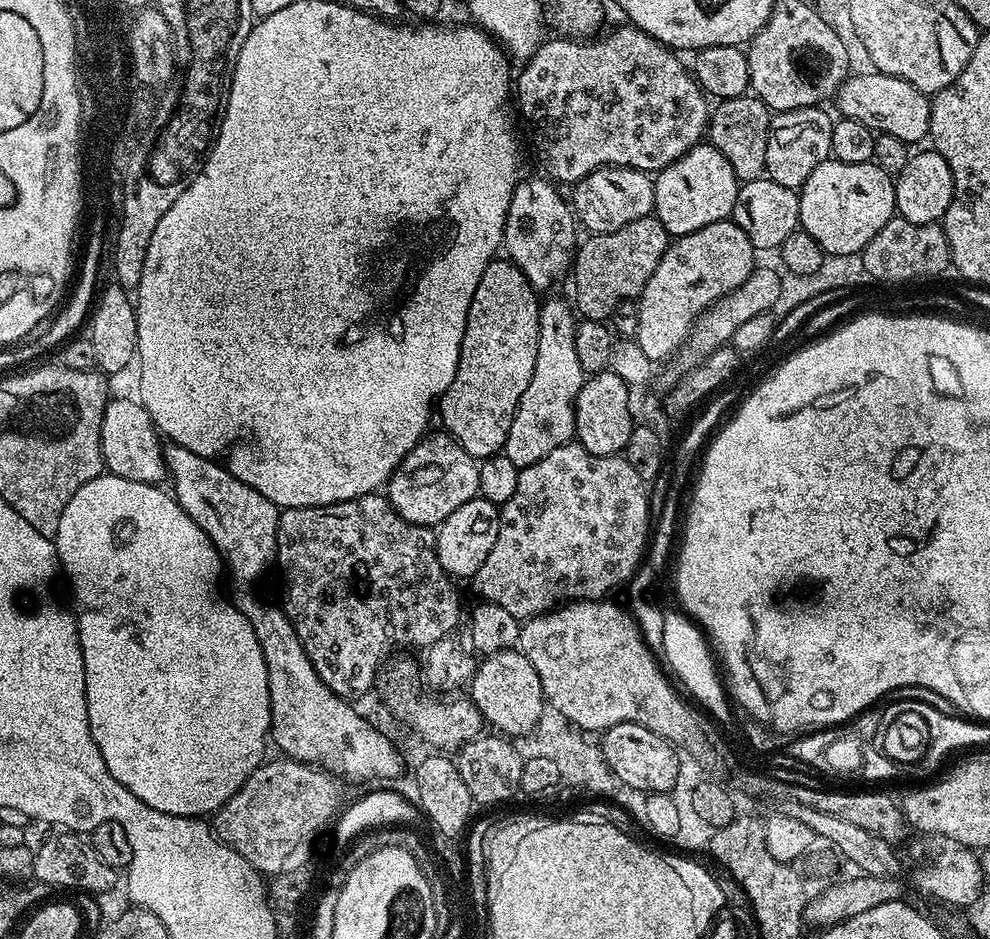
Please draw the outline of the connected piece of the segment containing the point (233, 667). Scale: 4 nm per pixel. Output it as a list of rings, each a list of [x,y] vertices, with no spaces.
[[[101,474],[95,476],[93,480],[95,480],[96,485],[90,485],[87,490],[80,492],[78,502],[73,502],[70,505],[69,512],[65,512],[65,520],[59,526],[54,537],[59,567],[62,569],[63,575],[64,572],[68,575],[68,580],[72,583],[72,596],[76,599],[74,615],[76,617],[76,629],[80,635],[80,649],[82,650],[82,662],[84,663],[84,673],[86,674],[86,710],[88,711],[88,721],[90,722],[90,734],[102,754],[102,762],[106,762],[106,770],[110,770],[110,774],[114,774],[114,778],[118,778],[118,782],[122,782],[122,786],[126,786],[126,790],[130,790],[130,794],[134,794],[134,798],[146,802],[146,806],[150,806],[154,810],[162,810],[162,814],[204,818],[207,817],[207,812],[208,815],[215,814],[244,785],[246,778],[250,778],[252,771],[259,768],[265,759],[264,740],[266,744],[272,727],[270,686],[268,685],[268,675],[266,674],[266,658],[262,658],[262,646],[258,642],[254,626],[250,626],[248,619],[237,610],[235,603],[229,597],[227,600],[226,597],[220,596],[220,572],[222,576],[220,553],[216,551],[216,547],[212,545],[207,534],[198,526],[198,522],[194,522],[194,518],[190,518],[190,514],[186,514],[186,510],[182,510],[182,506],[176,501],[176,497],[172,495],[171,491],[164,489],[163,492],[163,487],[155,484],[130,482],[130,478],[118,478],[111,474]]]

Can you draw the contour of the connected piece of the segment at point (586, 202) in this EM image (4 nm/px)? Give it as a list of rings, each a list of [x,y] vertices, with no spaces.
[[[600,168],[580,179],[574,184],[570,207],[579,223],[589,229],[589,233],[613,232],[643,216],[654,212],[654,180],[647,172],[639,172],[636,168]]]

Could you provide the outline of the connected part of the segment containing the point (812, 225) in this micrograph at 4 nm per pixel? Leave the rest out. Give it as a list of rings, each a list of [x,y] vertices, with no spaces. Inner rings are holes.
[[[823,160],[798,189],[800,228],[822,246],[825,254],[854,254],[864,247],[897,215],[893,177],[876,165]]]

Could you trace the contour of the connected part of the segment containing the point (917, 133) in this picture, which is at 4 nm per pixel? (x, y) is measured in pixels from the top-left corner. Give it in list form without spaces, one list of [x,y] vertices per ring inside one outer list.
[[[867,70],[861,76],[849,75],[836,92],[834,103],[840,107],[839,115],[854,118],[862,126],[870,126],[872,131],[898,138],[902,143],[915,146],[920,139],[928,136],[932,101],[922,90],[910,86],[902,78],[894,78],[885,72]]]

